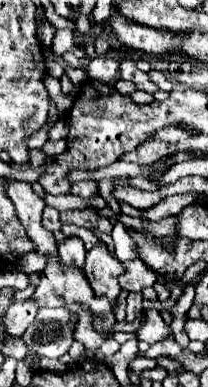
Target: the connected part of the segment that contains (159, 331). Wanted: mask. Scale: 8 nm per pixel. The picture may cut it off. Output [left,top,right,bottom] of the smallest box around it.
[137,309,171,345]

